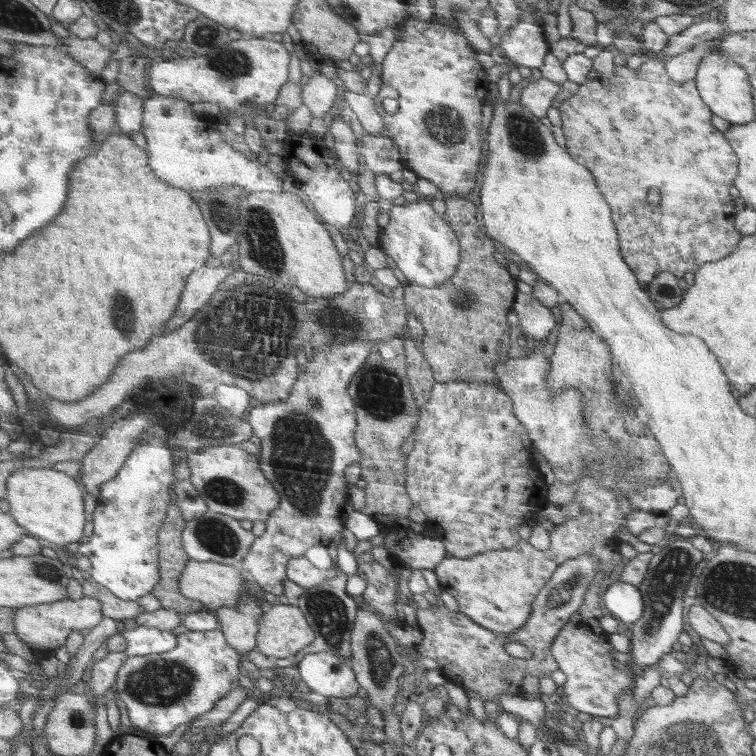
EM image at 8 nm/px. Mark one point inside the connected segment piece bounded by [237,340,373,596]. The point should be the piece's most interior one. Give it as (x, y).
(308, 440)

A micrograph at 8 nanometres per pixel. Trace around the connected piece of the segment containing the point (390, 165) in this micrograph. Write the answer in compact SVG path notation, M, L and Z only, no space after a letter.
M365 135L357 139L362 163L374 174L392 174L403 170L399 150L391 137Z

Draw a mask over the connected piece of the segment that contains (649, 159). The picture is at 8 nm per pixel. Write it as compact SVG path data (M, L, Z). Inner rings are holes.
M649 53L643 56L644 62L638 71L627 66L615 66L613 78L587 79L579 85L577 93L566 99L558 109L566 148L574 154L574 158L578 158L578 162L594 170L594 178L598 178L598 186L602 186L606 202L614 206L614 222L620 224L618 234L622 234L622 258L630 262L630 270L637 276L642 288L648 288L658 273L668 272L680 279L688 272L695 274L706 262L727 257L737 249L743 237L736 228L734 200L728 194L732 180L740 172L736 153L725 135L712 125L713 112L702 102L696 82L668 80L670 104L666 104L664 61L649 59L652 57ZM650 88L656 88L656 104L640 104L640 96L646 98L646 90L648 98L654 96L654 92L650 94ZM650 188L660 190L658 206L650 206L646 202Z

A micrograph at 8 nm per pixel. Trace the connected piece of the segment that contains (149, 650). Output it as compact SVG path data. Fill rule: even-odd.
M147 626L126 629L122 636L128 641L125 652L128 657L144 657L149 654L168 652L177 645L179 630L165 631Z

